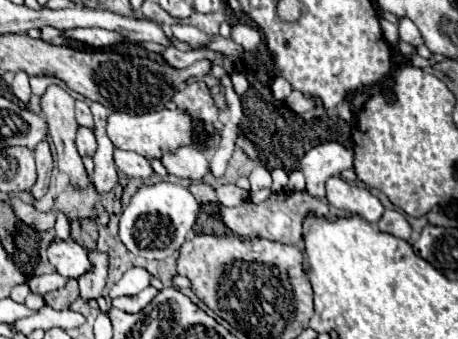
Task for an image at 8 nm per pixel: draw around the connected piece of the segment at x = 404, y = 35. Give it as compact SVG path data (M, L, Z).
M404 17L404 19L398 23L398 29L400 29L400 39L402 39L402 41L406 41L406 43L410 43L410 45L414 45L414 47L418 47L418 45L424 43L418 27L416 27L410 19Z

